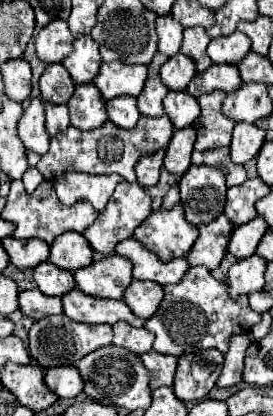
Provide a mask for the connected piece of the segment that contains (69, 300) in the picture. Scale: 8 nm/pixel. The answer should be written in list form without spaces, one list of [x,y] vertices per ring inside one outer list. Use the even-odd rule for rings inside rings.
[[[73,288],[69,294],[63,296],[63,312],[77,322],[85,324],[115,324],[115,322],[129,322],[131,326],[143,326],[145,320],[137,318],[123,300],[105,300],[93,298]]]

